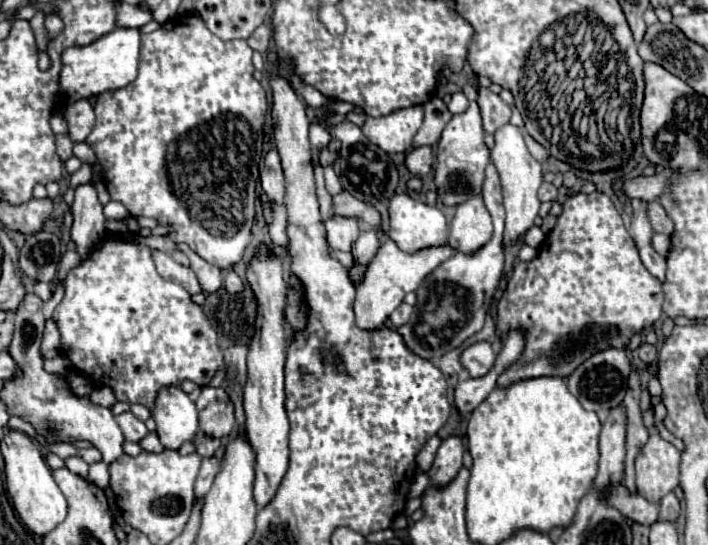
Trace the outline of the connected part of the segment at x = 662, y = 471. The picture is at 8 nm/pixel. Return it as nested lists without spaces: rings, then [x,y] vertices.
[[[652,433],[636,457],[636,487],[648,501],[660,501],[678,487],[680,451]]]

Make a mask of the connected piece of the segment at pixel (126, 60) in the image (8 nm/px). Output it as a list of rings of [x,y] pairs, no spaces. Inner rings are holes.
[[[118,27],[114,33],[100,37],[94,45],[86,45],[86,49],[68,49],[62,55],[62,91],[68,103],[78,101],[78,97],[92,97],[110,89],[126,87],[136,79],[140,67],[140,29],[134,27]]]

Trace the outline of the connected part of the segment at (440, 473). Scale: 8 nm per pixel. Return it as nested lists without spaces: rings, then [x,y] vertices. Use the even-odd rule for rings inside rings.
[[[450,435],[442,441],[442,445],[436,453],[436,459],[434,459],[434,463],[428,471],[432,485],[442,487],[442,485],[450,483],[456,477],[456,473],[462,467],[462,453],[464,453],[462,437]]]

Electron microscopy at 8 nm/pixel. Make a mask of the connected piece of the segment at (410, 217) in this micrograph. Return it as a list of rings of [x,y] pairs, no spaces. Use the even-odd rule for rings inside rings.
[[[406,193],[390,199],[388,215],[388,235],[402,251],[412,253],[414,249],[442,245],[442,241],[448,241],[448,223],[440,209],[416,201]]]

